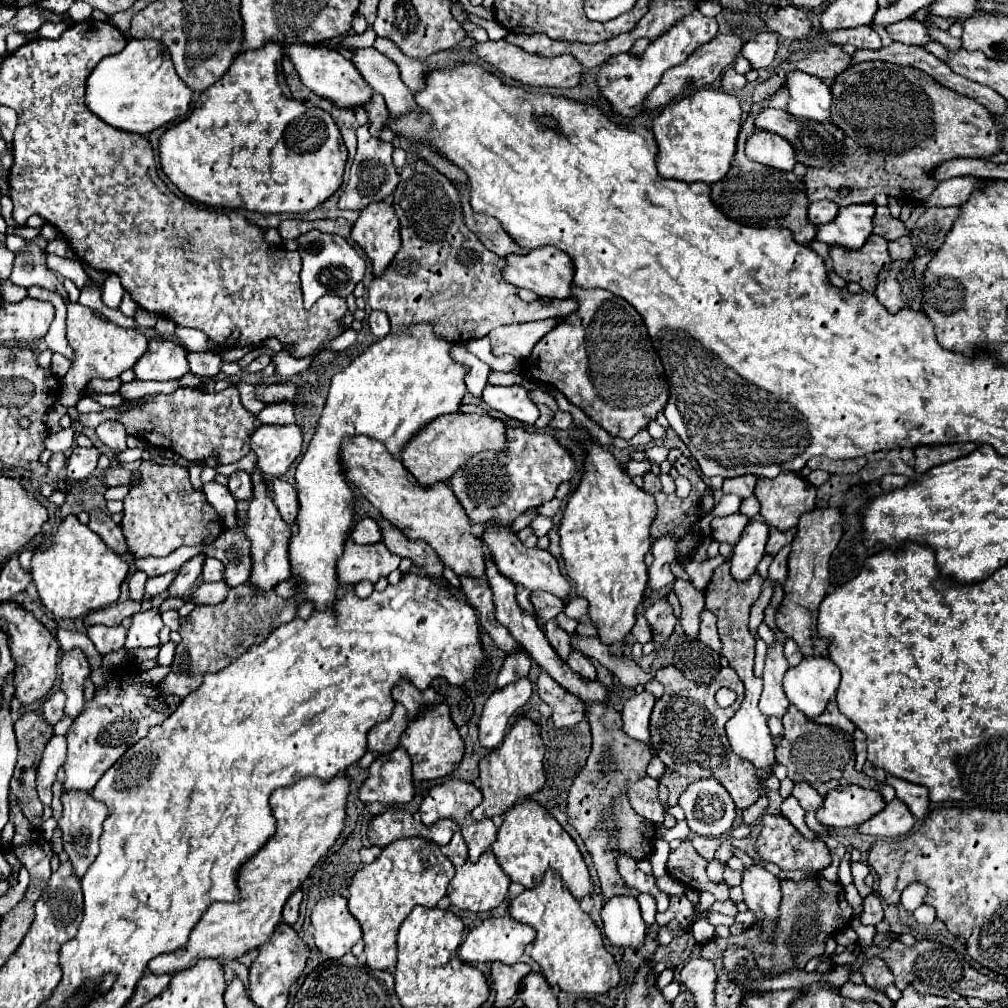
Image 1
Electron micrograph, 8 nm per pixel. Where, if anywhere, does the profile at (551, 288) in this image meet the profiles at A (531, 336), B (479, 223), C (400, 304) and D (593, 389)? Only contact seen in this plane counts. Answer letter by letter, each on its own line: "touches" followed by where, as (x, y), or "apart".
A: apart
B: touches (514, 253)
C: touches (504, 278)
D: touches (570, 290)

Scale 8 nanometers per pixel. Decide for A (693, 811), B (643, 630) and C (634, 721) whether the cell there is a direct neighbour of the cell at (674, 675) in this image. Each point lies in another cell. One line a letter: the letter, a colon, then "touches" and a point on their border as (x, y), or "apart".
A: touches (718, 781)
B: apart
C: touches (649, 731)

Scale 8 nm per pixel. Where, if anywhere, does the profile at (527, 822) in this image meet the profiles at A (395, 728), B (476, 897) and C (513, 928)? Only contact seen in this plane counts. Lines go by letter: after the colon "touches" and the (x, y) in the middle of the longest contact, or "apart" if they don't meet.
A: apart
B: touches (500, 865)
C: apart

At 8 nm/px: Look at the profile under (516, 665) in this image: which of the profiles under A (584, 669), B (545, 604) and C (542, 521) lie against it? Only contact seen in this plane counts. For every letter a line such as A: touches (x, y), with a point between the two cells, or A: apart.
A: apart
B: apart
C: apart

